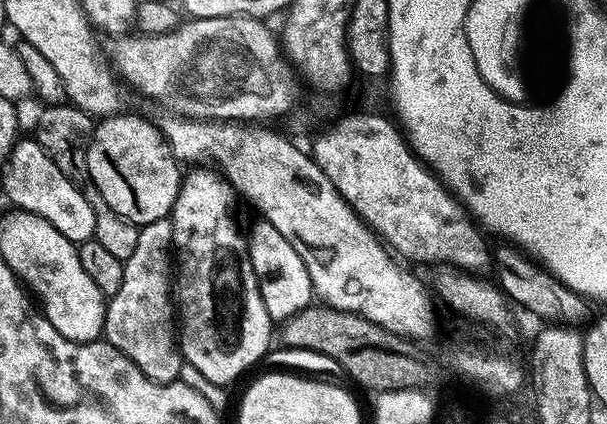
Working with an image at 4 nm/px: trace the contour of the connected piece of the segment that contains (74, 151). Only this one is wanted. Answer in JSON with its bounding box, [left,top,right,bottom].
[35,103,139,261]

